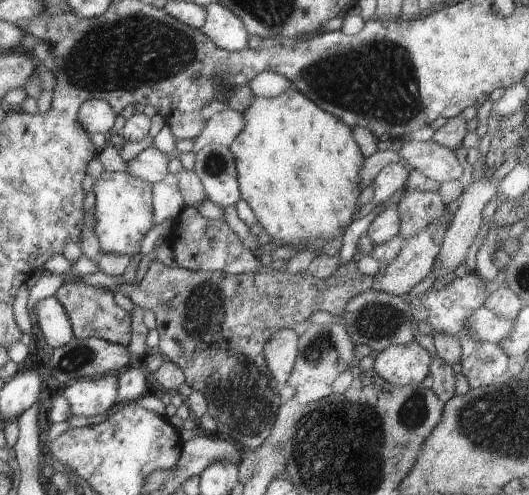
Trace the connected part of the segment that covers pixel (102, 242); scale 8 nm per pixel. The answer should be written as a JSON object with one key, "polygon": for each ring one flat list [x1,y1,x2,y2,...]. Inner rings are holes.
{"polygon":[[103,172,95,179,95,233,99,253,104,255,134,255,140,253,142,238,153,228,152,184,136,179,126,172]]}

